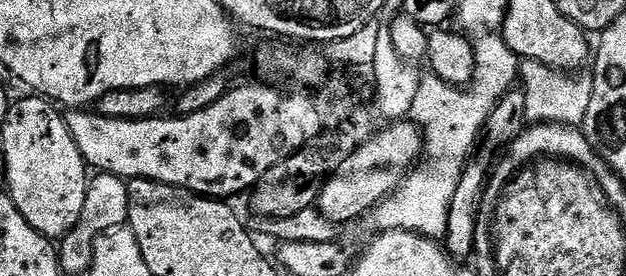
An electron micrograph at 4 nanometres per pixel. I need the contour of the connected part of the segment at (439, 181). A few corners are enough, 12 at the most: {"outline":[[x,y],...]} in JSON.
{"outline":[[481,34],[468,86],[422,75],[408,117],[428,165],[353,222],[443,242],[461,171],[519,80],[503,36]]}

